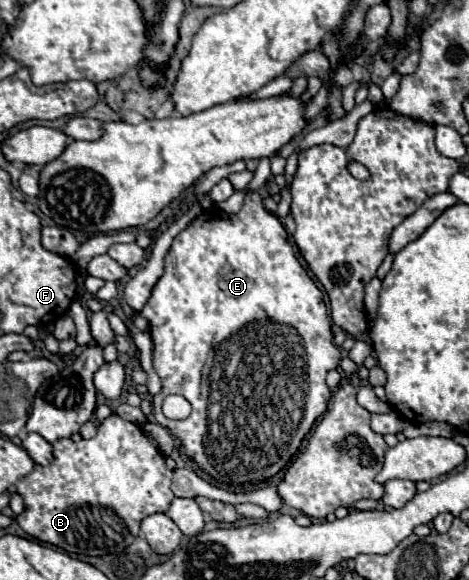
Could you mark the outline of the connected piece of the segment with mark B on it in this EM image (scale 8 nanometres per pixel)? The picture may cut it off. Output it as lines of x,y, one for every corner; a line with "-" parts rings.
110,415
102,421
102,425
98,427
98,433
94,439
82,439
82,441
72,441
72,439
62,439
62,441
54,441
52,443
52,451
54,451
54,461
46,467
42,465
34,465
32,473
22,477
18,483
16,483
16,491
20,493
22,501
24,501
24,511
16,517
18,525
34,539
38,541
44,541
44,543
50,543
50,545
56,545
60,549
64,549
66,553
72,553
72,555
102,555
102,553
118,553
122,549
126,549
126,545
130,545
136,537
138,537
138,531
140,531
140,521
152,513
166,513
168,507
170,507
170,501
174,499
174,493
170,491
170,479
172,479
172,471
166,467
166,457
162,455
160,449
156,449
148,437
142,433
142,429
126,419
120,419
118,415

